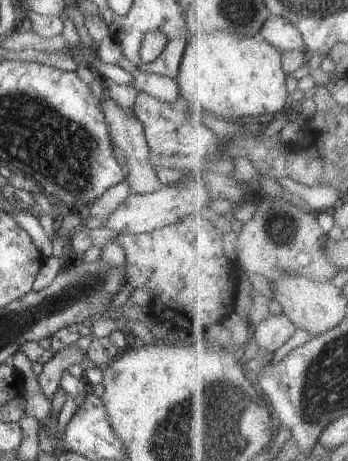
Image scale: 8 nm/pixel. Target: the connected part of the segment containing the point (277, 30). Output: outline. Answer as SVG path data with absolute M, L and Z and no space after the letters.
M271 16L265 24L264 39L276 48L286 51L307 50L307 43L298 25L279 16Z

